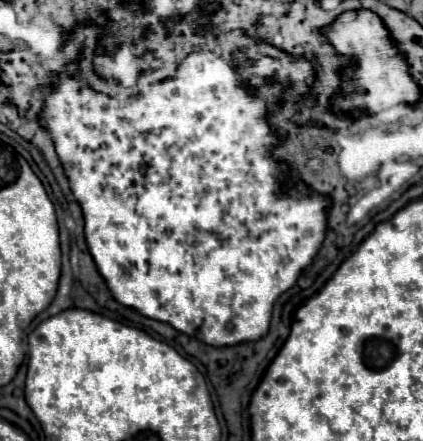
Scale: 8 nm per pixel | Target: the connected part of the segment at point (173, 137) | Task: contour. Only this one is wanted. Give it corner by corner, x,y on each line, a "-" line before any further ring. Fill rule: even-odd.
193,51
175,71
175,75
163,83
153,85
145,95
135,97
127,107
119,107
117,99
111,99
107,95
99,95
91,89
87,89
83,83
75,79
75,67
69,65
65,73
61,73
59,83
53,89
43,91
45,107
41,111
41,123
49,129
57,155
63,163
65,175
69,179
71,191
75,199
79,201
85,217
85,239
89,253
107,281
107,287
111,289
113,297
151,317
157,321
165,321
173,325
177,331
187,333
191,337
201,339
207,345
223,347
223,345
235,345
241,341
255,341
263,337
269,329
271,309
275,299
295,285
299,273
311,263
317,249
321,247
323,235
325,235
325,209
329,207
327,197
311,195
303,185
299,185
297,195
291,197
279,197
277,195
277,179
287,171
287,165
275,163
271,159
271,149
275,145
275,137
271,135
271,127
265,121
267,107
261,107
253,91
245,91
237,87
237,69
231,67
231,63
225,63
219,55
213,55
209,51

